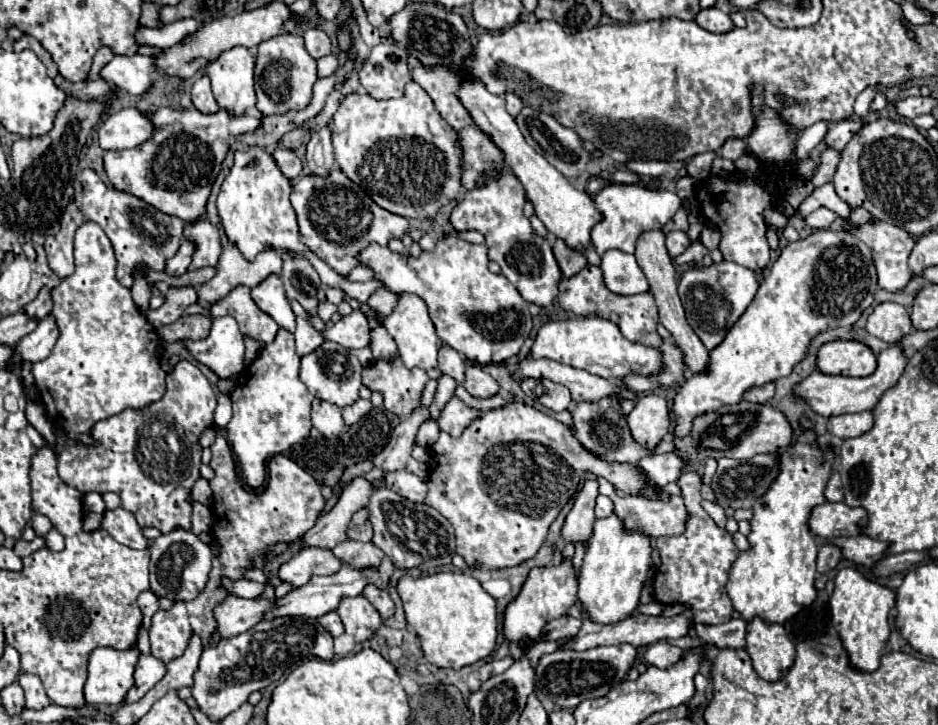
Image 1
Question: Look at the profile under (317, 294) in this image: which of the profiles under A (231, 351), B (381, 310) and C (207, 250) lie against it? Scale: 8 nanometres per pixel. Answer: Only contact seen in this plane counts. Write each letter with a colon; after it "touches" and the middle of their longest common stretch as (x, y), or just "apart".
A: apart
B: apart
C: apart

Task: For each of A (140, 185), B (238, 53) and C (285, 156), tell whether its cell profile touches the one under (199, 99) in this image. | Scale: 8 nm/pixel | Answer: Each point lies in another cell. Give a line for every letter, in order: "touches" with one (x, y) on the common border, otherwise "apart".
A: touches (205, 113)
B: touches (212, 91)
C: apart

